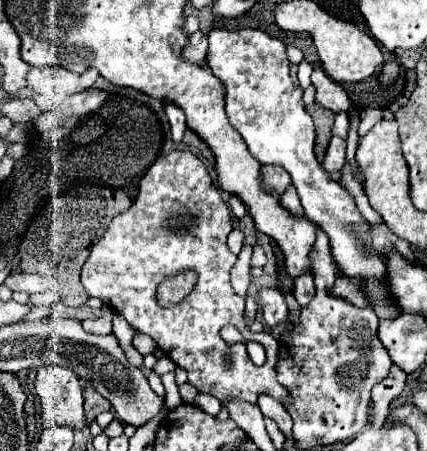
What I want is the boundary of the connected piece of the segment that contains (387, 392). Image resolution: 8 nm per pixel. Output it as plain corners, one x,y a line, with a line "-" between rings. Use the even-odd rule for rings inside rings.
393,364
387,378
373,388
369,428
381,428
383,426
387,412
389,412
389,404
391,404
391,400
395,400
403,392
405,380
407,380
407,374
399,366

